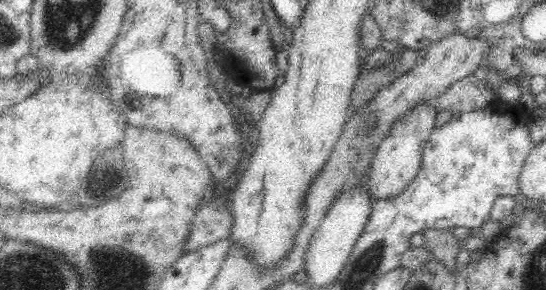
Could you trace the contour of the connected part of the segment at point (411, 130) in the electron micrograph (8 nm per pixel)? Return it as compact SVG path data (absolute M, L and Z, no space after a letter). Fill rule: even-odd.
M428 102L420 103L400 117L388 131L388 136L380 142L377 153L371 162L368 176L364 180L370 200L391 199L404 192L420 170L423 152L430 139L437 112Z

